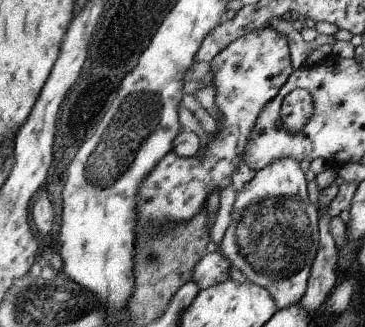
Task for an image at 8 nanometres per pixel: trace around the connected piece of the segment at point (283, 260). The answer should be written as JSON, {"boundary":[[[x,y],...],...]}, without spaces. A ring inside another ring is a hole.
{"boundary":[[[290,158],[276,160],[269,166],[263,167],[254,176],[254,179],[251,179],[250,183],[246,184],[245,188],[237,193],[236,202],[234,203],[234,209],[232,211],[232,222],[226,230],[220,245],[221,253],[224,257],[231,261],[233,267],[240,269],[243,275],[246,275],[248,281],[262,286],[273,297],[278,310],[283,310],[284,308],[294,306],[302,299],[302,296],[307,288],[311,267],[319,248],[319,209],[316,205],[312,204],[312,201],[310,201],[308,190],[306,189],[307,182],[304,174],[305,173],[300,168],[300,164]]]}

